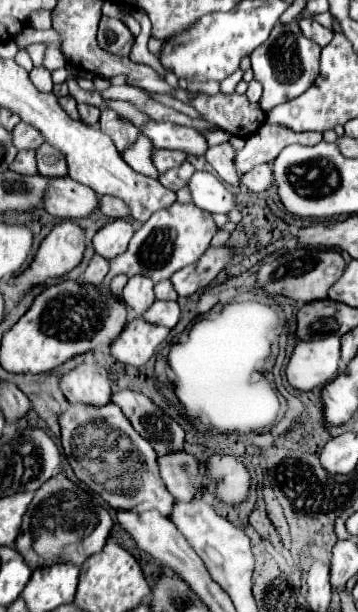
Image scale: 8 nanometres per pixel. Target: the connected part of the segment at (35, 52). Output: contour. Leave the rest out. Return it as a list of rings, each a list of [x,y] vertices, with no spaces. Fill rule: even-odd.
[[[28,45],[26,47],[26,51],[28,51],[28,55],[32,57],[32,61],[34,61],[34,67],[43,66],[43,59],[44,59],[44,51],[46,52],[46,47],[44,45]],[[43,55],[43,57],[42,57]]]

